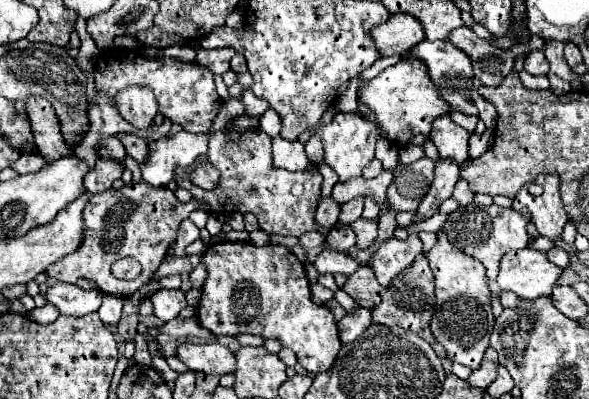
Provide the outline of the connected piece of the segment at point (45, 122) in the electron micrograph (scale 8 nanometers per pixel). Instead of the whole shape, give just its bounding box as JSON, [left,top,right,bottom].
[27,96,71,160]

